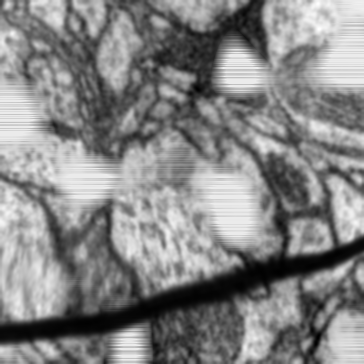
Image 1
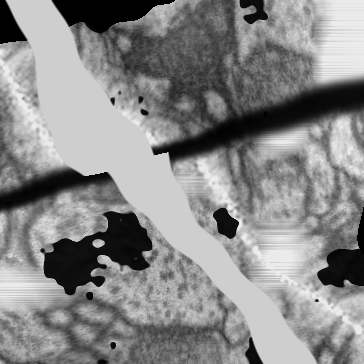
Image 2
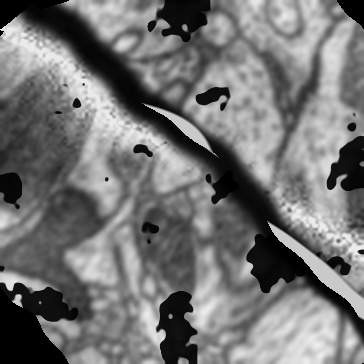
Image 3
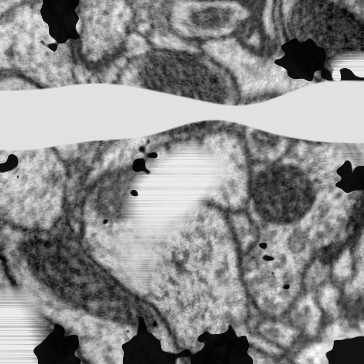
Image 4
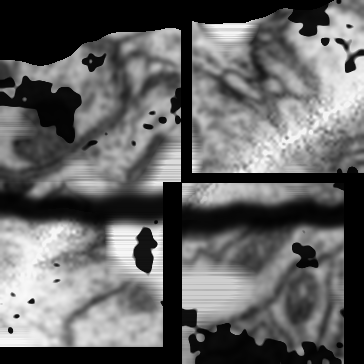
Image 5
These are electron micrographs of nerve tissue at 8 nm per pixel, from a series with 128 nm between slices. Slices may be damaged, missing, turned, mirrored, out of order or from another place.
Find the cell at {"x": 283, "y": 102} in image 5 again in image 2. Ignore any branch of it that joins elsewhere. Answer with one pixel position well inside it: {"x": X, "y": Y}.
{"x": 239, "y": 323}

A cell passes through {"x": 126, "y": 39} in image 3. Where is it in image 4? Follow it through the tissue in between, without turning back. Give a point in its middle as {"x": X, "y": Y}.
{"x": 330, "y": 297}

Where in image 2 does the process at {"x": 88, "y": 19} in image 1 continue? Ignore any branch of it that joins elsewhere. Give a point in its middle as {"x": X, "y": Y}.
{"x": 28, "y": 63}

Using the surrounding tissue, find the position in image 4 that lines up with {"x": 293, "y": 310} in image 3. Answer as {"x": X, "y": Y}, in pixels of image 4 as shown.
{"x": 47, "y": 204}

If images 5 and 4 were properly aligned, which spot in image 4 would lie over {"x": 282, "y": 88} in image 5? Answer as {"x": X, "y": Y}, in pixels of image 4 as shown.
{"x": 347, "y": 321}

